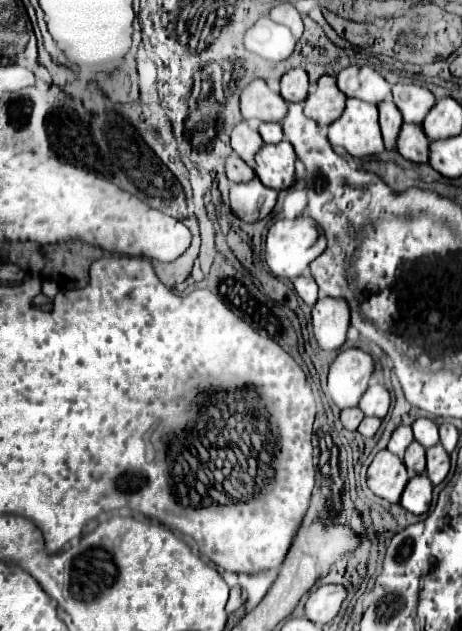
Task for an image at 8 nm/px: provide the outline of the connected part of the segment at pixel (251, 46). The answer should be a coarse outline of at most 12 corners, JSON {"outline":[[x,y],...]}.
{"outline":[[261,17],[245,47],[273,63],[297,41],[285,25]]}

